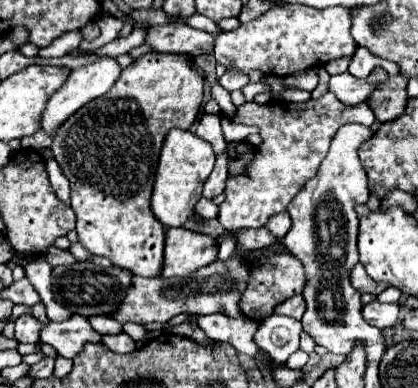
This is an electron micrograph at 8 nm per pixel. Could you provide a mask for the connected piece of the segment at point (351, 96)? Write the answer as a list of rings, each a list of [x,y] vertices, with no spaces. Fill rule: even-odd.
[[[374,68],[372,74],[364,80],[354,78],[352,74],[344,72],[330,78],[330,92],[334,92],[344,104],[360,104],[364,102],[374,90],[382,88],[388,82],[388,72],[384,68]]]

